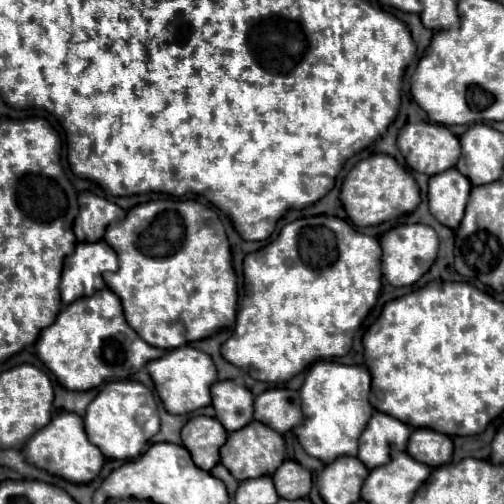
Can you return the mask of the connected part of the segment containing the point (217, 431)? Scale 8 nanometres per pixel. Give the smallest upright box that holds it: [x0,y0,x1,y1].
[182,415,228,471]

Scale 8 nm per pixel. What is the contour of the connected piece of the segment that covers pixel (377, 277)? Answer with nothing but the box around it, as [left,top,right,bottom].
[222,215,382,383]

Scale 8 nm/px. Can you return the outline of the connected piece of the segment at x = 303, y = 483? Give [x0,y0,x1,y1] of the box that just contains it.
[272,459,312,499]

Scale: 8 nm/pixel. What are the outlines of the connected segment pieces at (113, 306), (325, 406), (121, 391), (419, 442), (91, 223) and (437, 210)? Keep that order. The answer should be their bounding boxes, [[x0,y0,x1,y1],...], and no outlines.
[[36,289,166,391],[294,361,374,463],[84,381,160,459],[408,429,452,467],[74,191,126,243],[428,169,472,229]]

